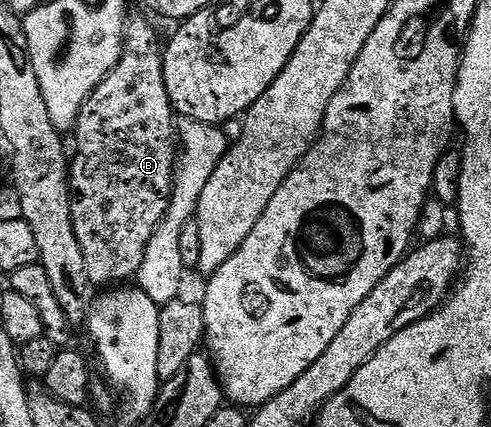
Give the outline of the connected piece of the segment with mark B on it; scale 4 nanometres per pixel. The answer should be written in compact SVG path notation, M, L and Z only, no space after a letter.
M131 16L126 22L126 30L122 36L122 54L112 67L112 71L99 83L92 91L90 98L82 105L78 113L78 121L74 124L72 138L72 160L70 163L70 188L72 190L72 223L76 231L76 239L80 239L80 251L84 251L84 267L88 267L88 279L95 287L114 287L119 283L126 283L129 279L137 278L140 271L140 263L144 263L144 251L152 239L154 232L160 227L160 223L165 219L166 212L172 199L174 190L174 175L178 158L180 156L180 146L178 143L178 127L176 124L176 114L170 100L168 99L168 87L164 83L164 63L162 55L164 49L158 45L158 33L142 17Z

